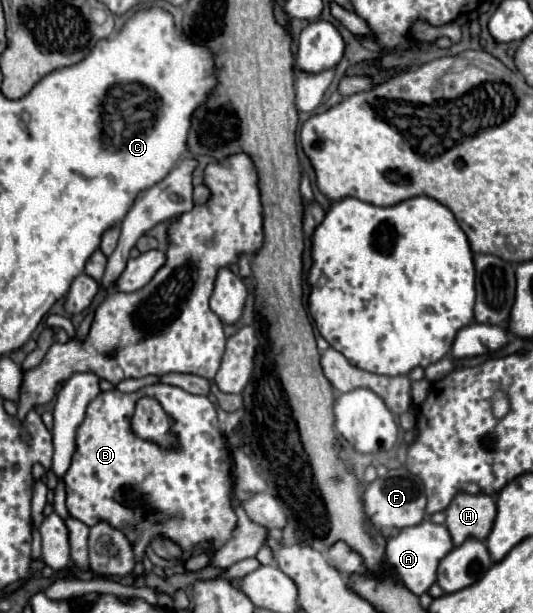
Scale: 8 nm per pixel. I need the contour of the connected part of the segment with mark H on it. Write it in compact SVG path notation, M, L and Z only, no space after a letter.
M465 494L453 498L445 510L445 526L455 546L461 546L469 538L485 540L495 520L495 500L487 494Z

